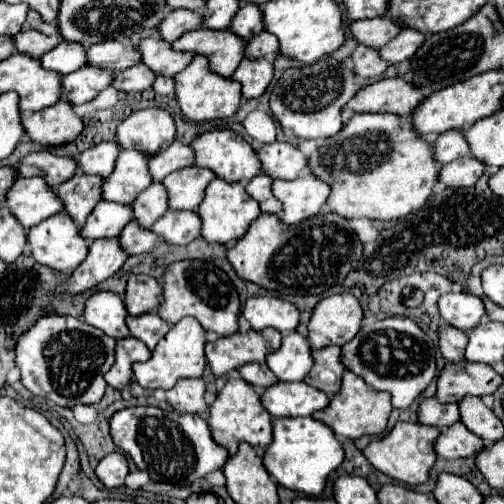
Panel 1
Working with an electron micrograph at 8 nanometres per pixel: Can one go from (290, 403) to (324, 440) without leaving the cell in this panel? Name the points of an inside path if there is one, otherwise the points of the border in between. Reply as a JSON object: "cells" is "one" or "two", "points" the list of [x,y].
{"cells":"two","points":[[274,418],[295,418],[306,416],[313,417]]}

